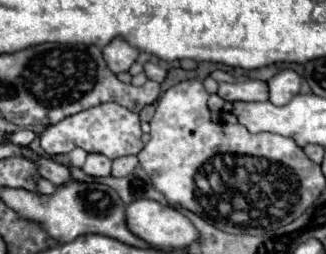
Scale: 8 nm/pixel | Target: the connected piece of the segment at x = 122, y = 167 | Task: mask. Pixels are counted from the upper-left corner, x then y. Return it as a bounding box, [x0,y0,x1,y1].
[113,155,137,177]

